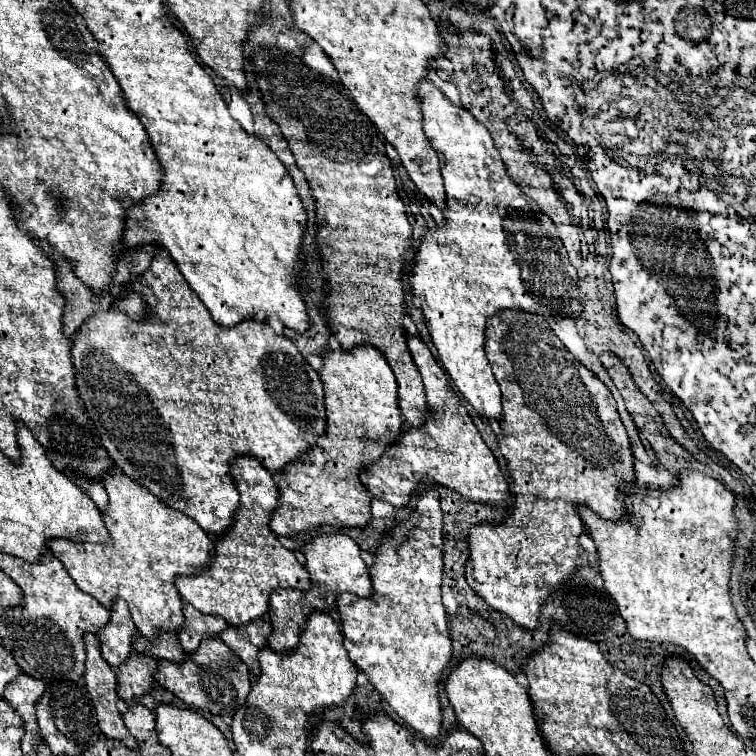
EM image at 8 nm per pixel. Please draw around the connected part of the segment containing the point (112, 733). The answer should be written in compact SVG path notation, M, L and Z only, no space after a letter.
M87 632L83 636L87 660L85 660L85 684L91 694L99 728L107 738L121 740L129 748L137 748L137 740L129 734L123 718L117 710L117 678L113 668L103 660L99 650L99 640L95 634Z

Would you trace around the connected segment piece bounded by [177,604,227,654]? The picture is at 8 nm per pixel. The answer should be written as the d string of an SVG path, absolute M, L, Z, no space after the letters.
M191 604L183 606L183 616L185 616L185 622L179 628L179 632L177 632L177 638L179 638L181 648L187 654L197 650L197 646L199 646L199 642L203 638L217 636L221 630L227 628L227 622L223 618L213 616L213 614L205 616L203 612L195 610Z

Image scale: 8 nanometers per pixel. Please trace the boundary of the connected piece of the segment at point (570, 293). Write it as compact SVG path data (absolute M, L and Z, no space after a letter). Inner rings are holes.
M423 78L423 82L419 82L417 86L417 96L419 96L419 102L421 102L421 114L423 114L423 132L427 136L427 140L431 142L433 150L437 152L439 156L439 166L441 166L441 176L445 180L445 194L447 194L447 210L443 212L443 218L445 218L445 226L435 226L435 228L429 228L425 232L425 236L421 236L421 242L417 246L417 252L415 252L415 258L413 258L413 266L409 270L409 284L411 284L411 292L413 296L417 296L421 300L421 310L423 310L423 316L427 320L427 326L429 326L429 334L431 334L431 340L433 340L433 346L437 348L437 354L439 354L439 360L443 364L443 368L447 370L447 374L453 378L455 386L459 388L459 392L469 400L469 404L483 416L487 418L501 418L501 392L499 392L499 384L495 380L495 376L491 374L491 364L489 360L485 358L485 350L483 350L483 342L485 342L485 322L491 314L495 314L497 310L503 310L503 308L519 308L519 310L525 310L525 312L535 312L535 314L541 314L545 320L559 320L559 318L573 318L575 326L577 326L577 332L579 336L585 338L585 342L589 344L603 344L603 346L609 346L623 362L625 366L629 368L631 372L631 358L639 358L641 356L641 348L637 346L637 336L627 330L625 326L619 324L619 318L615 314L615 298L613 298L613 286L611 286L611 276L609 276L609 266L595 266L595 272L577 272L575 276L575 268L571 266L571 262L567 260L567 252L559 240L559 234L557 234L557 226L553 224L553 220L549 216L545 216L543 212L539 212L537 204L525 196L525 192L507 176L505 172L505 166L501 162L501 156L487 132L487 128L475 120L475 116L465 110L463 106L455 106L439 88L435 88L435 84L427 78Z

